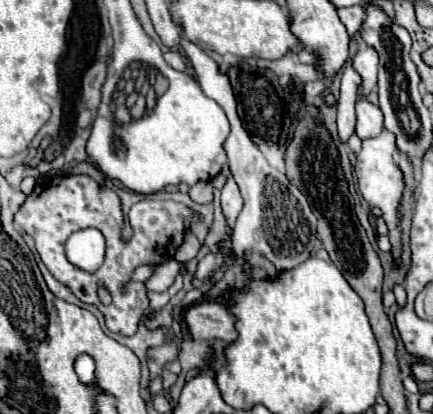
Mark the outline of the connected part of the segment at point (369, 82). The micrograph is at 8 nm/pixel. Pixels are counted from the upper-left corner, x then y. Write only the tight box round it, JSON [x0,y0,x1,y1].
[354,47,378,95]

